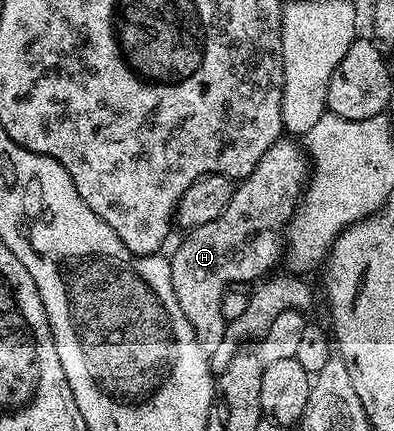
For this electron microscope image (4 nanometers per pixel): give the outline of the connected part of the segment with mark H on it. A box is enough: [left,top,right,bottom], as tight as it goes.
[170,136,309,347]

